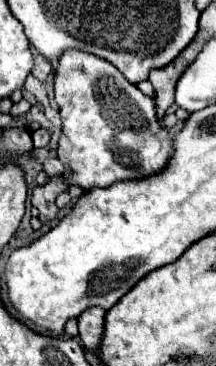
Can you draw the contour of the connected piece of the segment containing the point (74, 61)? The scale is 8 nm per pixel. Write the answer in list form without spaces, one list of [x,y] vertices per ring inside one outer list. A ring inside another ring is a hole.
[[[80,50],[64,52],[56,66],[54,94],[62,116],[58,158],[64,164],[62,178],[68,186],[80,186],[84,192],[94,188],[108,188],[120,180],[140,180],[154,176],[168,166],[174,146],[168,130],[156,116],[154,100],[130,84],[110,62]]]

